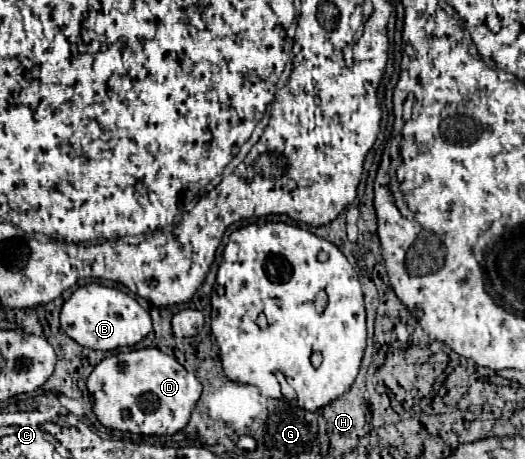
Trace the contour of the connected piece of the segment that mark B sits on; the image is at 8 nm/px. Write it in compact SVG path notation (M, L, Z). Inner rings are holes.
M102 284L80 286L62 306L62 330L80 346L110 352L116 348L130 348L152 332L150 314L128 294Z

